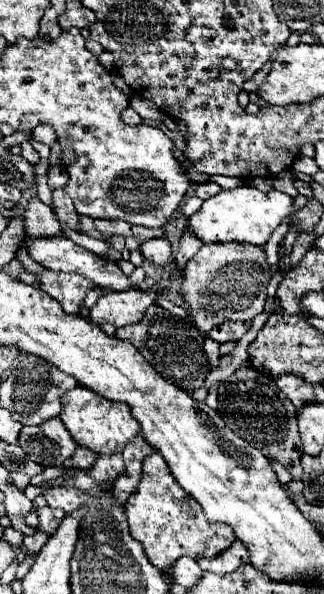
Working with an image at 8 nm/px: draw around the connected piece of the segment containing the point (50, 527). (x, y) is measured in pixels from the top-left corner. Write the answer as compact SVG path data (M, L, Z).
M42 506L42 508L38 508L38 518L40 518L40 526L38 528L48 532L48 534L52 534L58 528L58 524L62 522L64 516L66 516L66 512L62 508Z

